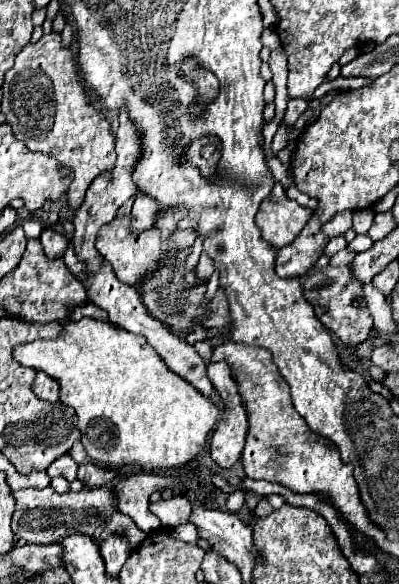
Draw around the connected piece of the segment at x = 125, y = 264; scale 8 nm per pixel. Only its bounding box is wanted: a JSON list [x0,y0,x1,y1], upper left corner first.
[95,215,165,287]

